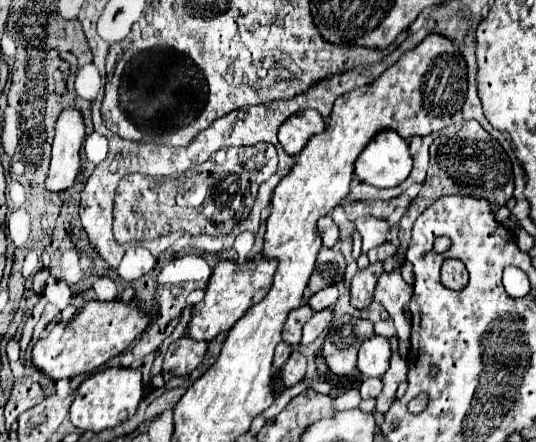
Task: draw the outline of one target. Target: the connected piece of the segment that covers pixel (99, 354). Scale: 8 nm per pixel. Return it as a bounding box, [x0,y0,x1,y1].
[31,299,151,381]

